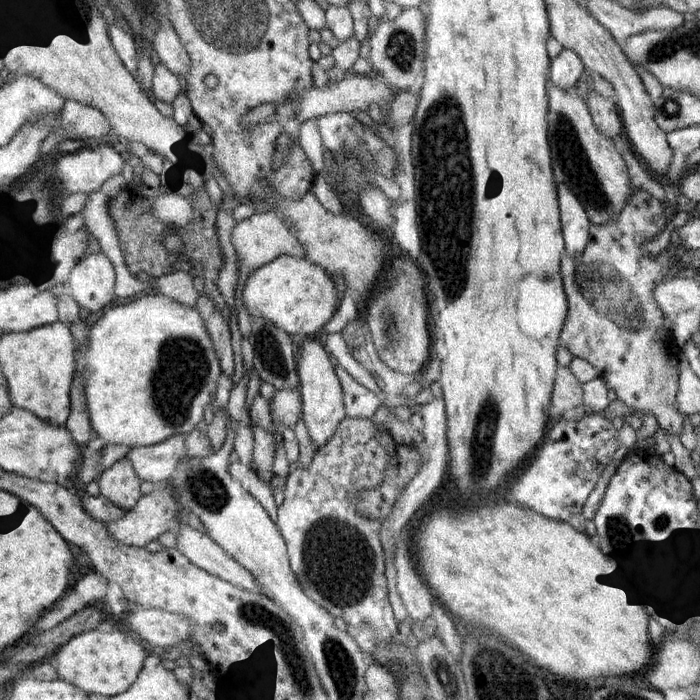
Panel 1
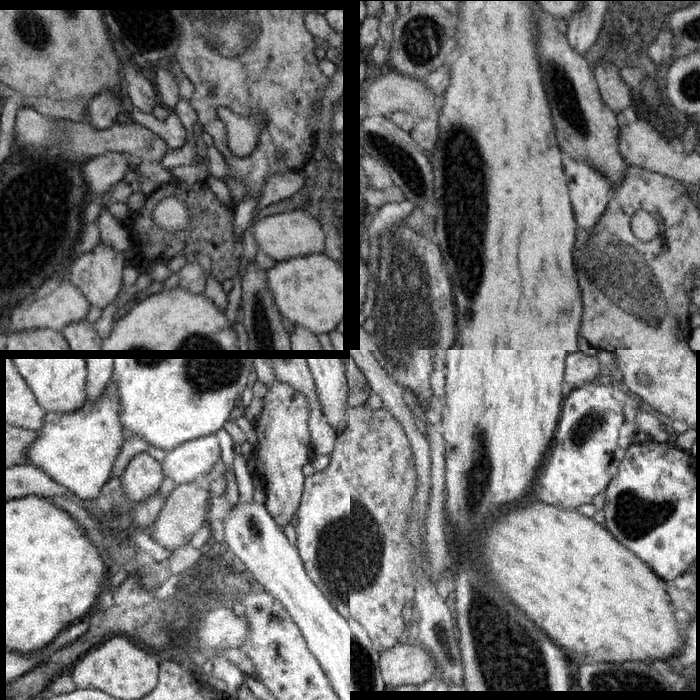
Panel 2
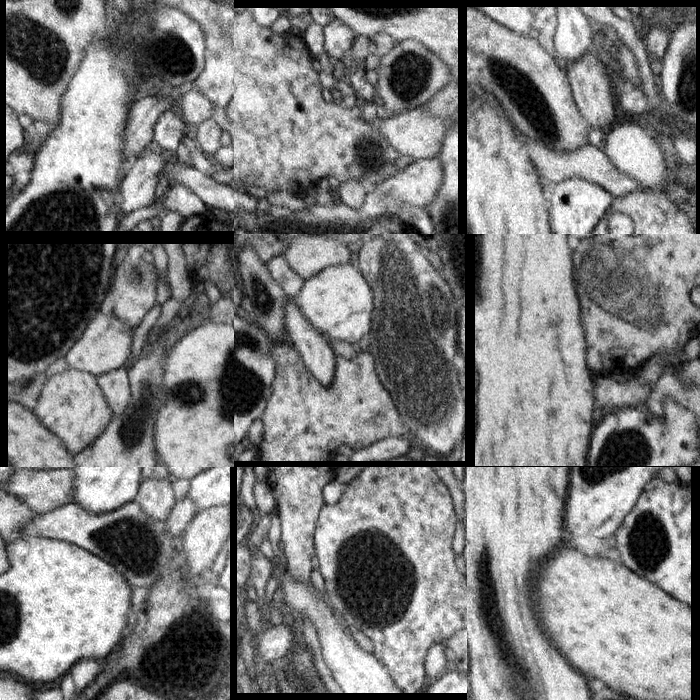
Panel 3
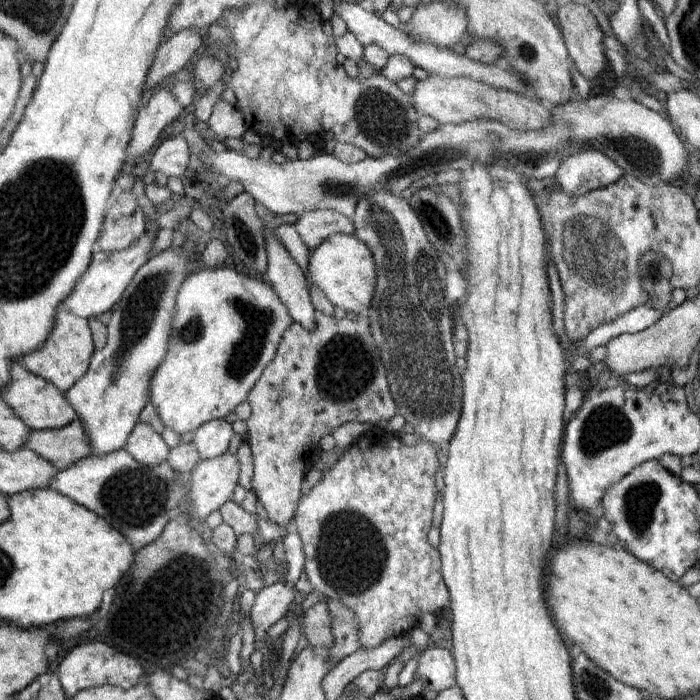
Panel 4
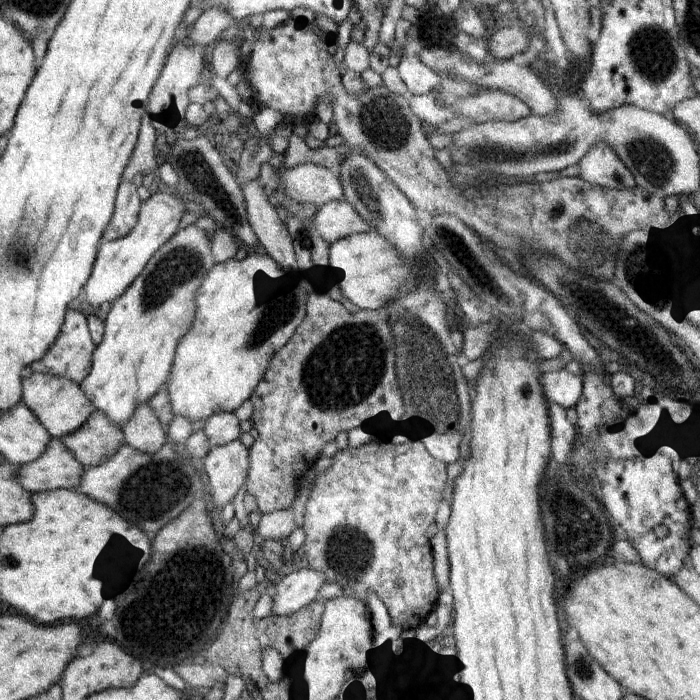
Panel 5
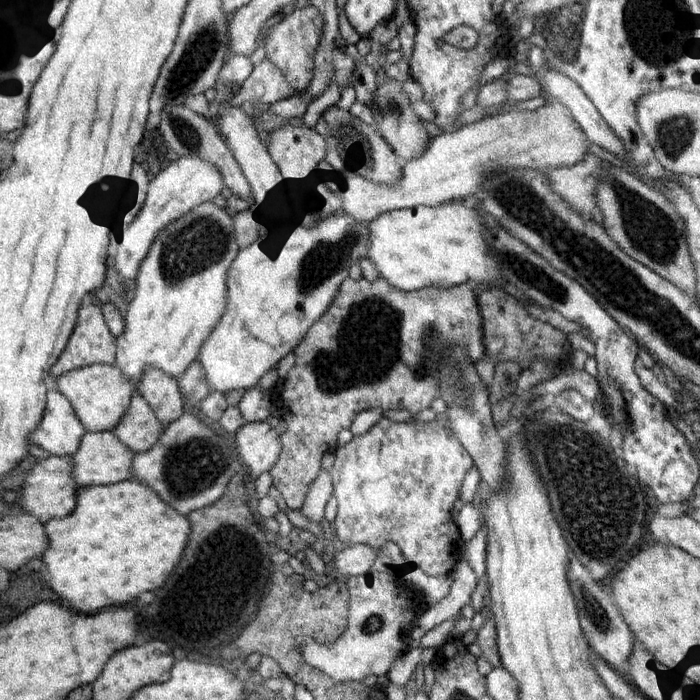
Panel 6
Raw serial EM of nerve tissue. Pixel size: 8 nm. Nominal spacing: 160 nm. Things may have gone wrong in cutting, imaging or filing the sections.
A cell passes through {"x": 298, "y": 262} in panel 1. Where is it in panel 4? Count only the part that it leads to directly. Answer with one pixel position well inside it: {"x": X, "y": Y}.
{"x": 343, "y": 268}

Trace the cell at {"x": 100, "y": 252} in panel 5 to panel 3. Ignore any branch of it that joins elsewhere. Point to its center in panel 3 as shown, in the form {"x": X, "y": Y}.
{"x": 107, "y": 345}

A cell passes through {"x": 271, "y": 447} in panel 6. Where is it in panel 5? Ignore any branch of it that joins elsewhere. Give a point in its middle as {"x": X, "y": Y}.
{"x": 227, "y": 466}

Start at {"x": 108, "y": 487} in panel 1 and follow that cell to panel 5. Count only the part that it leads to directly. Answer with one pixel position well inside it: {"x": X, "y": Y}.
{"x": 144, "y": 433}

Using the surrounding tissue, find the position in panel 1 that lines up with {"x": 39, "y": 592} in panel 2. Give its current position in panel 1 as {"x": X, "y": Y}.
{"x": 21, "y": 586}

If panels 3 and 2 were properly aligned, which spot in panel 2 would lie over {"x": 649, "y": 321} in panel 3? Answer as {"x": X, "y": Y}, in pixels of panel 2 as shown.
{"x": 641, "y": 301}

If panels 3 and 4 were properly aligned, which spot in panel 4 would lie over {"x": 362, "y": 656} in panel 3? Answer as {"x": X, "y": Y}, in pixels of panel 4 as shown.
{"x": 335, "y": 631}

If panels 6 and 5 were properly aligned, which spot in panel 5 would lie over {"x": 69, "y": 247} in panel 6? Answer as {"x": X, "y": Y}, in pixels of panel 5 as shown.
{"x": 56, "y": 255}

